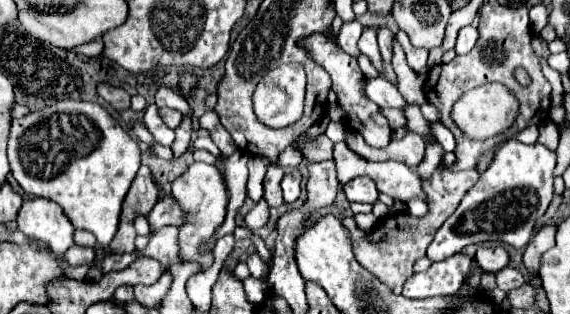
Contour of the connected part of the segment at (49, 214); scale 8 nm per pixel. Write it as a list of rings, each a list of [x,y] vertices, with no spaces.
[[[45,198],[23,202],[17,216],[19,230],[29,238],[43,240],[57,256],[63,256],[73,246],[73,224],[63,208]]]

